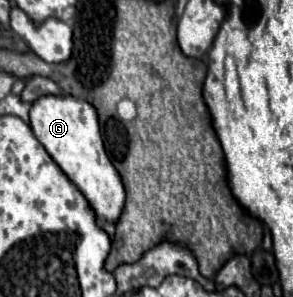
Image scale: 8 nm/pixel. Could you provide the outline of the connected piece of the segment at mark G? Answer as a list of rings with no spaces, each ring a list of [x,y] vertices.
[[[46,95],[34,101],[30,109],[30,125],[36,139],[42,143],[52,161],[62,169],[62,173],[76,185],[76,189],[86,197],[90,209],[94,209],[96,219],[116,223],[124,207],[124,185],[120,173],[108,159],[100,135],[96,109],[70,95],[54,97]]]

